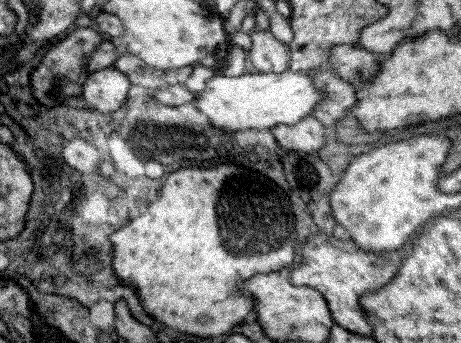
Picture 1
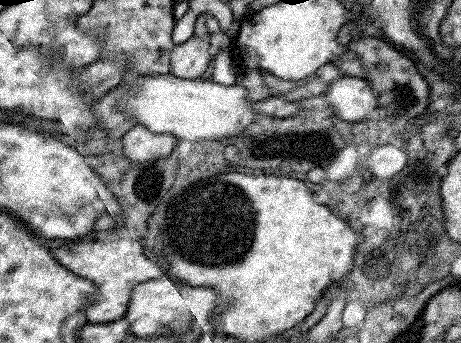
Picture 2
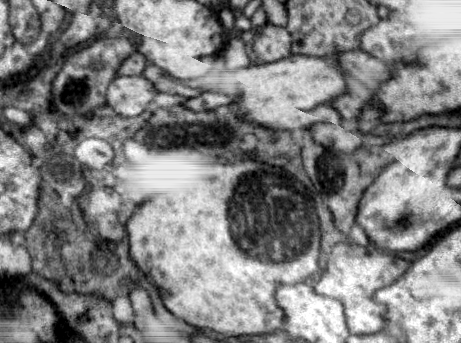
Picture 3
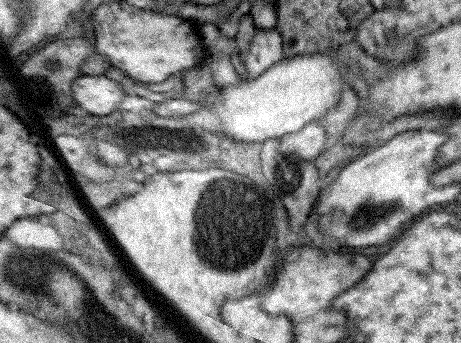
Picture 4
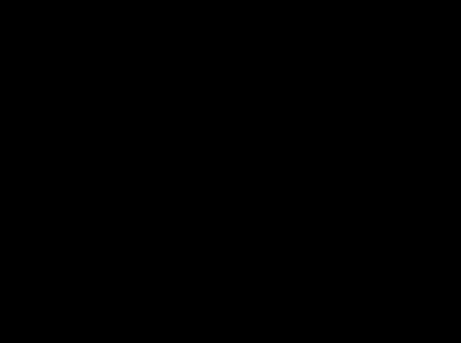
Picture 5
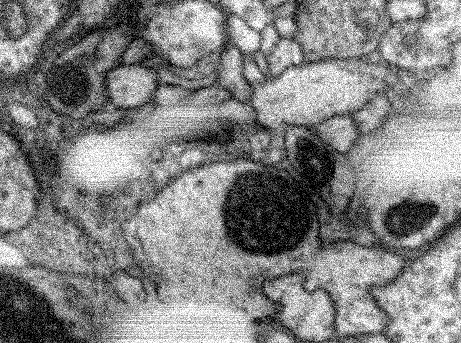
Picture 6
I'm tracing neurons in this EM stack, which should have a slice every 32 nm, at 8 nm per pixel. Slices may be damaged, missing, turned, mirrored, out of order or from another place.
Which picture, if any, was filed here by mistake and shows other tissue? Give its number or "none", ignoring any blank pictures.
none

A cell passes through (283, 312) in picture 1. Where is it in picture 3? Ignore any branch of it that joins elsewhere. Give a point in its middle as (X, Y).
(324, 322)

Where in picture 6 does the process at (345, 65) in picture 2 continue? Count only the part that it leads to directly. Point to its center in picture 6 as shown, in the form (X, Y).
(140, 51)

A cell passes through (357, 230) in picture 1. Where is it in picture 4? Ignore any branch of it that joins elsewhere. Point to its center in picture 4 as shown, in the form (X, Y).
(376, 192)

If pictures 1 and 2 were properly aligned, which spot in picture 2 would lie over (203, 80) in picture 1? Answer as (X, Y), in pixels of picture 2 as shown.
(254, 89)

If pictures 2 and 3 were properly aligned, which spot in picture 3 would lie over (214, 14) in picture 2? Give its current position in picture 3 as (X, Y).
(245, 0)

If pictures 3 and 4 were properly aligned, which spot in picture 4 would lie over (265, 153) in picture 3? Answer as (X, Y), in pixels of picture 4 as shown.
(228, 163)

